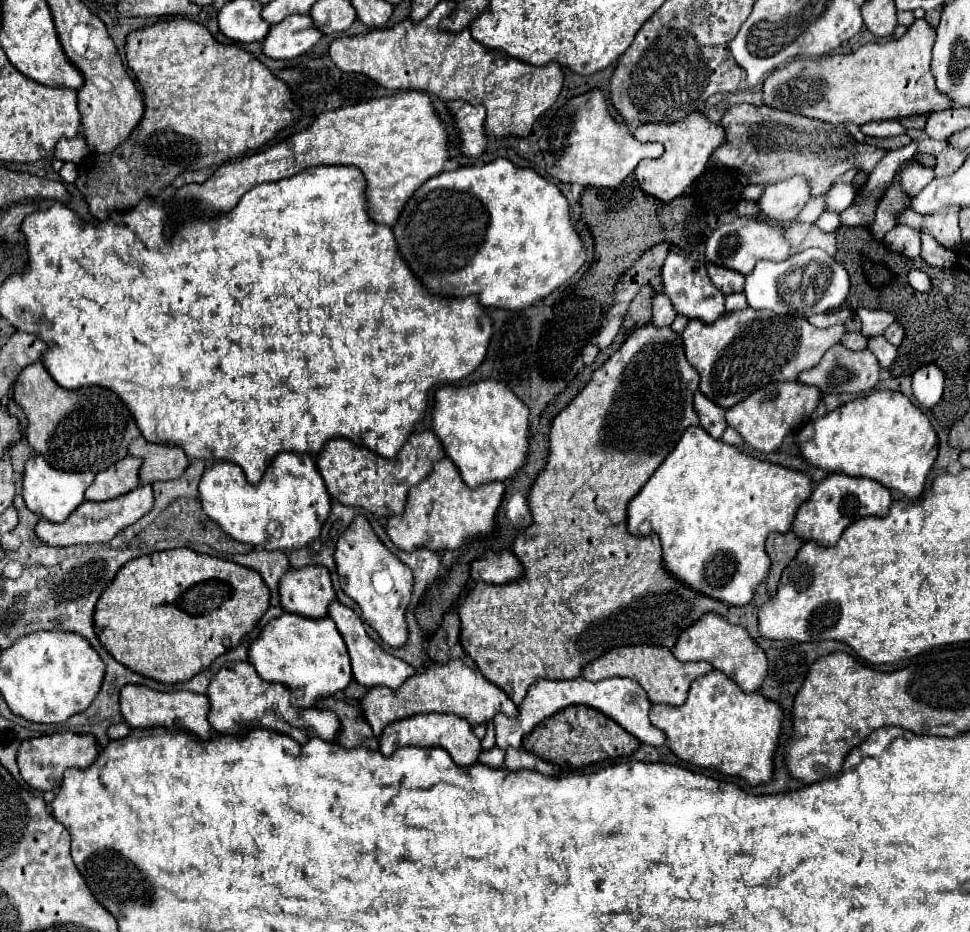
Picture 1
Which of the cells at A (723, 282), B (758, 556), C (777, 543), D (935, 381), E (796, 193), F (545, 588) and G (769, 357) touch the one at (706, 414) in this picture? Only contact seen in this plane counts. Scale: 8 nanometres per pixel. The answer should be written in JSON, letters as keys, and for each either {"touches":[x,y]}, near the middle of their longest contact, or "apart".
{"A":"apart","B":{"touches":[708,433]},"C":"apart","D":"apart","E":"apart","F":{"touches":[694,408]},"G":{"touches":[711,400]}}

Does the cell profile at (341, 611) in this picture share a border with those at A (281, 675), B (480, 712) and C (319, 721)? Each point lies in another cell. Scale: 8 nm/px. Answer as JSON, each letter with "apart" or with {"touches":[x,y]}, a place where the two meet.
{"A":{"touches":[345,643]},"B":{"touches":[393,688]},"C":"apart"}

